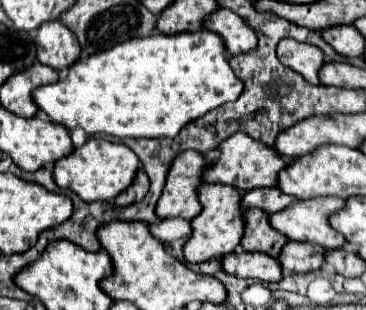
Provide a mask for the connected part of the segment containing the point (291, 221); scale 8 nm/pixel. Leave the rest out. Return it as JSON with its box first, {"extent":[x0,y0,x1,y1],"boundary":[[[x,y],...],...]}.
{"extent":[270,197,346,249],"boundary":[[[318,197],[302,199],[288,209],[270,215],[274,229],[284,233],[292,241],[306,241],[322,245],[324,249],[340,249],[346,239],[330,227],[330,213],[340,211],[346,205],[340,197]]]}

